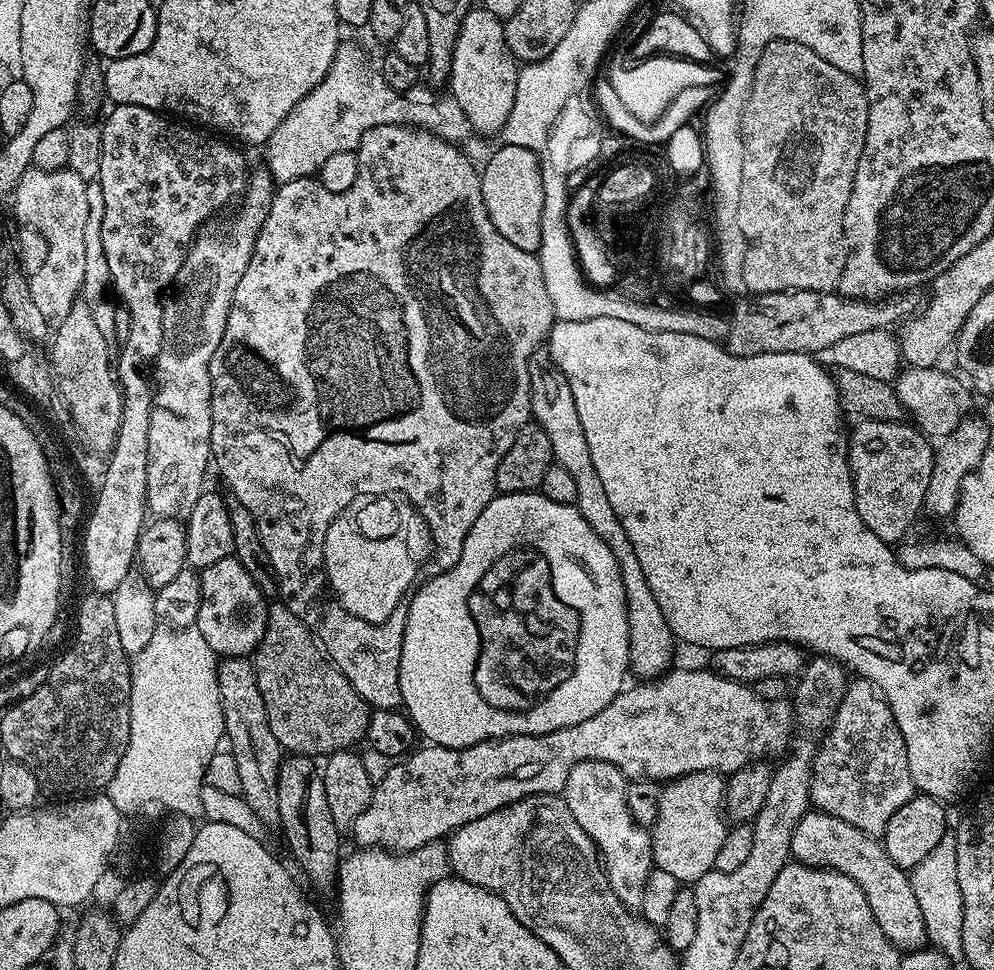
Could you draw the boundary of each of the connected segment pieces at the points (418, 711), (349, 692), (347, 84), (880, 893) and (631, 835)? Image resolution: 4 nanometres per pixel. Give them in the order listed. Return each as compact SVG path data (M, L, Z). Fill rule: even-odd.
M539 490L498 494L489 502L486 510L478 514L478 522L470 526L470 534L466 534L462 554L455 566L436 575L440 576L426 581L424 585L421 583L411 593L406 604L408 617L402 621L404 637L400 655L400 698L403 711L417 733L423 739L425 736L425 741L447 748L469 748L483 740L502 736L550 734L566 726L578 726L578 722L586 722L586 718L594 718L598 710L606 710L616 695L624 691L624 679L630 676L630 626L626 590L622 590L622 574L618 570L618 562L614 562L614 554L610 554L610 546L606 546L606 542L602 542L602 538L590 530L586 518L582 518L575 504L550 502L550 498L543 496Z
M272 602L268 606L266 634L254 653L258 690L262 694L262 703L266 706L266 722L278 738L285 753L313 758L327 758L335 752L355 749L356 743L368 735L368 717L370 709L350 686L348 679L328 658L327 652L320 647L312 631L283 602Z
M341 46L334 54L334 62L330 62L330 70L326 70L322 82L318 82L311 94L302 98L294 110L290 110L278 130L274 130L268 139L264 156L268 163L268 175L277 185L315 177L326 158L343 152L355 152L360 146L362 134L383 124L407 124L425 128L443 140L464 142L460 140L470 135L470 129L466 114L462 114L462 106L458 106L455 96L445 94L435 100L431 92L433 89L424 87L423 83L418 83L405 92L394 90L360 61L354 49Z
M810 810L794 828L791 859L812 868L832 868L854 878L854 882L862 886L862 894L866 894L866 902L870 902L882 934L886 934L901 953L917 952L929 943L926 918L922 916L922 906L914 894L909 873L886 854L877 837L858 830L858 826L850 826L850 822L842 822L842 818L834 814Z
M587 760L578 762L566 778L562 798L570 806L578 826L596 843L596 850L602 857L604 873L618 898L628 908L639 909L642 902L642 890L646 878L650 878L652 863L652 834L647 828L641 828L632 816L626 802L628 780L610 762Z

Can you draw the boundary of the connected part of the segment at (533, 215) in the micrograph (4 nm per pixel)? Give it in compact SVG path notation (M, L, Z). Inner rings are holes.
M505 143L499 147L480 172L487 214L498 232L514 246L537 253L541 246L542 210L545 209L544 179L539 157L528 147Z

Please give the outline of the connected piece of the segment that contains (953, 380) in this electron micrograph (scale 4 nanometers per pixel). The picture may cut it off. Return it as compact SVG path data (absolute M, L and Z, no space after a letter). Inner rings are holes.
M908 366L897 375L894 381L896 393L904 406L905 413L909 417L912 415L910 418L915 427L929 438L949 436L960 423L969 419L971 412L968 411L972 408L973 393L969 385L959 375L951 376L942 369L943 367L940 366L934 368Z

